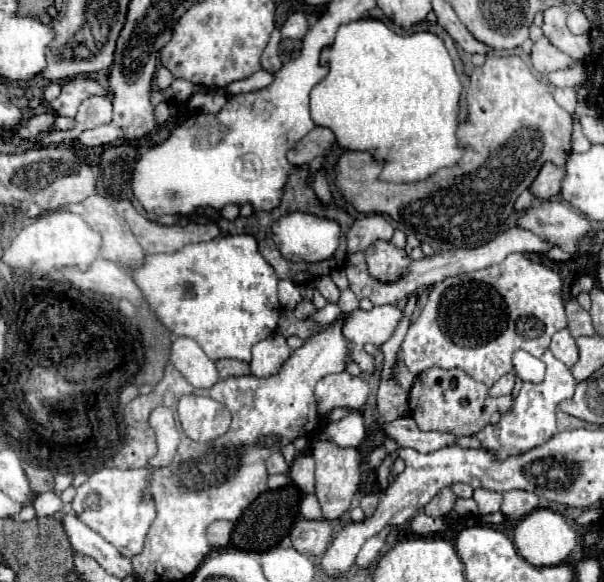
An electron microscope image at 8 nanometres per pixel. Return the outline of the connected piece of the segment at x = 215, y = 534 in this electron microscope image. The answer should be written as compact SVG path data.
M217 520L207 528L207 540L213 548L225 548L231 540L231 532L233 532L233 522L227 520Z

